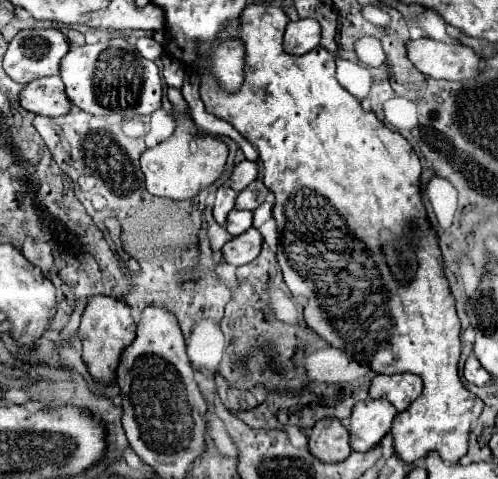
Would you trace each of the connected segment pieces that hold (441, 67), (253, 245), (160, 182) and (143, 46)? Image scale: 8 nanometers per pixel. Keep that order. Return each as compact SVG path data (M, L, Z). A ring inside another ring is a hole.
M431 38L411 40L409 58L419 72L435 80L471 80L481 70L481 58L467 46L451 46Z
M249 228L247 232L231 238L225 246L223 246L223 258L227 264L233 266L243 266L251 260L255 260L261 252L261 244L263 244L263 236L257 228Z
M169 88L167 96L175 106L177 128L169 140L143 152L141 170L145 174L147 190L153 196L171 198L171 200L189 200L195 194L199 194L199 190L209 188L223 174L229 150L227 150L227 144L221 142L219 138L213 138L207 134L199 134L199 136L195 134L195 124L189 116L187 102L183 100L179 88Z
M147 36L138 39L136 49L141 56L151 61L161 57L164 52L163 47L153 37Z

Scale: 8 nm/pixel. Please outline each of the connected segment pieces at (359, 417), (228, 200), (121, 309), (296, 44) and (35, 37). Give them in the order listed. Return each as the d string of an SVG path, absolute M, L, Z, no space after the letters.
M363 400L353 406L351 412L351 448L355 452L367 452L389 434L397 410L387 400Z
M223 184L217 188L217 198L215 198L215 206L213 206L213 216L215 220L223 226L225 220L227 220L227 214L233 210L235 206L235 190L229 186L229 184Z
M93 296L83 312L81 326L79 326L79 338L83 342L81 356L83 356L83 362L87 364L91 378L99 384L109 386L111 382L115 382L119 356L135 338L135 322L129 314L131 314L131 308L125 302L111 300L109 296Z
M297 20L297 22L289 22L287 30L285 30L285 38L283 38L283 50L287 54L307 54L309 50L313 50L321 40L321 26L315 20Z
M55 28L21 30L9 44L9 50L3 58L3 68L15 82L29 84L37 78L57 76L59 74L59 62L67 52L69 52L69 40L61 30L55 30Z

